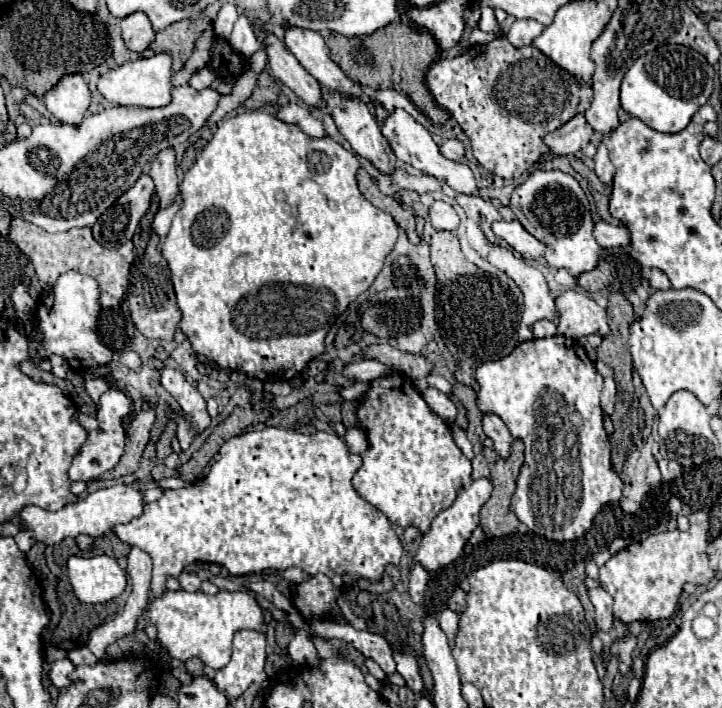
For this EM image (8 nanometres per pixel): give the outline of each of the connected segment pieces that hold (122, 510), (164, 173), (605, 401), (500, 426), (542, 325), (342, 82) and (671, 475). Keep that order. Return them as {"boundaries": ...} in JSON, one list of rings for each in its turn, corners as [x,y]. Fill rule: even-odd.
{"boundaries":[[[[114,485],[108,489],[100,489],[94,491],[90,495],[86,495],[84,499],[66,505],[60,511],[44,511],[44,509],[36,509],[34,505],[30,505],[28,509],[20,511],[20,519],[24,521],[24,531],[20,531],[14,539],[16,545],[20,547],[22,553],[28,553],[30,547],[34,545],[34,541],[42,541],[42,543],[60,543],[66,537],[76,537],[80,533],[84,535],[92,535],[92,537],[102,537],[108,531],[112,531],[118,523],[126,525],[132,519],[140,517],[144,513],[146,501],[144,501],[144,491],[134,487],[134,485]]],[[[162,149],[152,165],[150,165],[150,177],[156,183],[156,195],[160,197],[160,207],[166,207],[174,195],[178,193],[178,181],[176,181],[176,151],[174,149]]],[[[606,377],[604,389],[602,389],[602,411],[606,415],[614,413],[614,401],[616,401],[616,383],[614,383],[614,377]]],[[[482,413],[482,425],[484,425],[484,433],[494,441],[496,453],[506,457],[512,445],[512,435],[504,425],[504,421],[494,413]]],[[[538,321],[534,325],[532,333],[534,333],[534,337],[552,337],[552,335],[556,335],[556,325],[550,321]]],[[[294,25],[286,27],[284,45],[292,51],[298,63],[322,85],[328,89],[336,89],[348,97],[360,97],[370,103],[368,95],[362,95],[360,85],[350,81],[340,67],[330,59],[330,49],[324,37],[312,29],[300,29]]],[[[660,459],[658,465],[660,465],[660,471],[662,471],[662,479],[664,479],[664,481],[672,481],[672,479],[676,479],[676,477],[682,473],[682,467],[680,467],[676,461]]]]}

